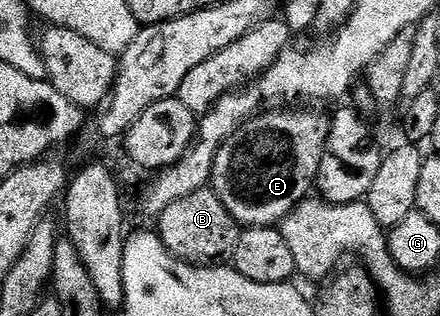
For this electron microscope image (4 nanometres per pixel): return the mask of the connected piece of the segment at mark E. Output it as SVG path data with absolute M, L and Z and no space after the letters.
M275 107L270 111L260 112L240 129L236 129L233 136L219 148L209 185L214 189L217 199L225 203L225 211L229 211L229 215L233 215L240 226L278 226L302 201L312 196L321 167L321 155L325 155L325 143L329 139L331 117L299 108Z

